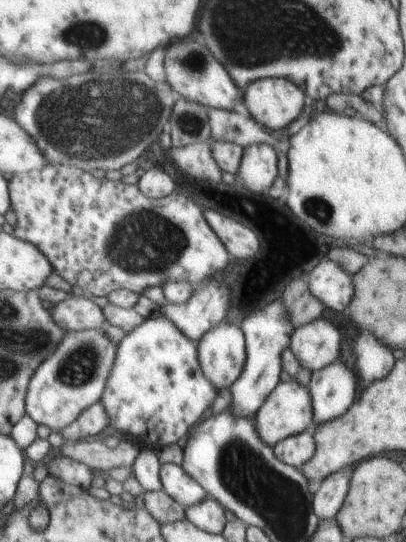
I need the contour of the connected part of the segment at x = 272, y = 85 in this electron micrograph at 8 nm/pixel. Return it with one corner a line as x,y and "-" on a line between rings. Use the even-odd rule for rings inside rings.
262,78
244,90
243,105
266,129
297,126
305,112
305,93
284,78

